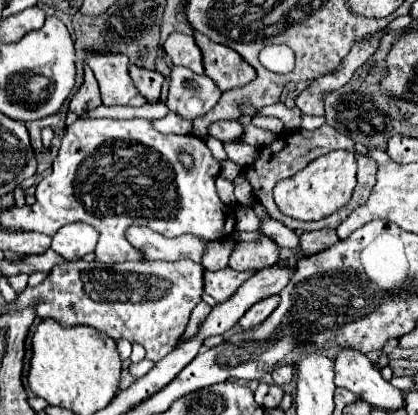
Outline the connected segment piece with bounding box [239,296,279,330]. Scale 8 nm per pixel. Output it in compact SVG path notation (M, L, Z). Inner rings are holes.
M275 296L275 298L265 298L265 300L253 304L253 306L241 316L239 326L241 326L243 330L253 330L255 326L259 326L259 324L277 308L277 304L279 304L279 296Z

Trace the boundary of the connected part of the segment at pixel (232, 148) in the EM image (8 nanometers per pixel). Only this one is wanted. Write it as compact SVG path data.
M229 142L229 144L225 144L225 152L227 152L229 160L239 164L241 168L249 168L257 160L257 156L259 156L259 150L255 146L241 144L241 142Z

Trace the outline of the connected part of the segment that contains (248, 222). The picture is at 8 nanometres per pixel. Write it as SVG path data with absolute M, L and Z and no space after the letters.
M239 208L237 218L235 218L235 226L237 226L237 230L255 232L259 228L259 220L257 220L257 216L255 216L255 212L251 208Z

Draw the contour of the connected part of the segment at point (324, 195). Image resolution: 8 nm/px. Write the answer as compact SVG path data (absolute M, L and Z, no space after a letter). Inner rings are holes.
M333 152L327 156L321 156L313 162L309 162L303 170L297 174L277 182L273 196L279 210L291 218L297 220L321 220L323 216L329 216L331 212L347 206L347 190L353 184L355 178L355 156L351 152ZM329 164L339 166L339 172L331 172Z

